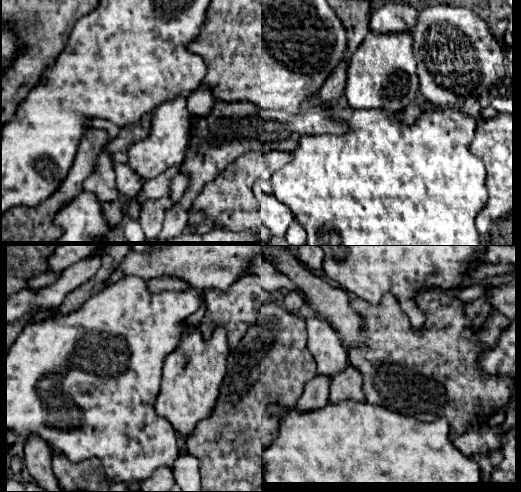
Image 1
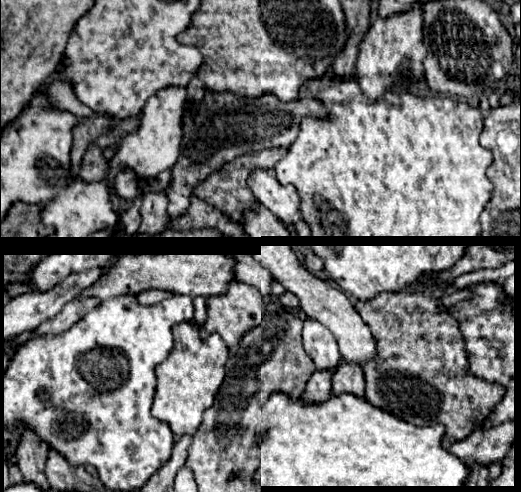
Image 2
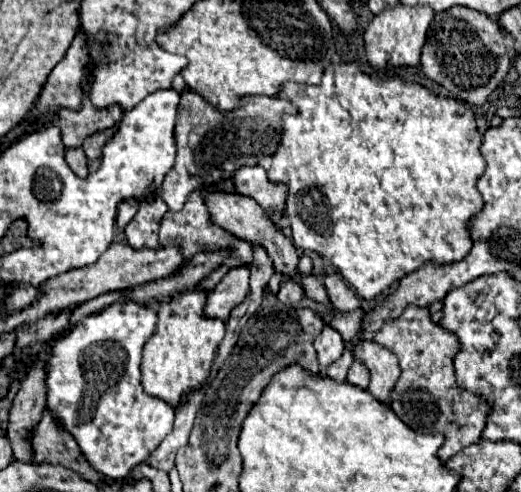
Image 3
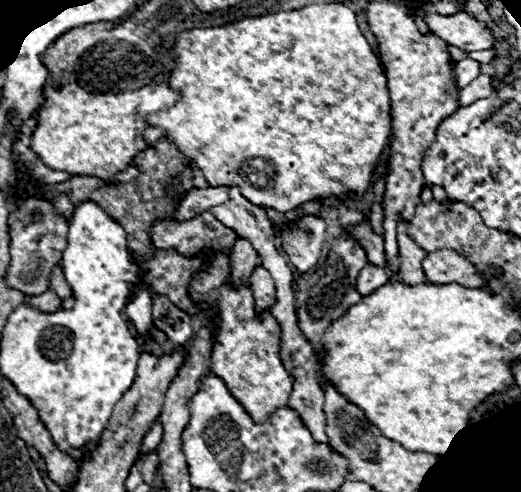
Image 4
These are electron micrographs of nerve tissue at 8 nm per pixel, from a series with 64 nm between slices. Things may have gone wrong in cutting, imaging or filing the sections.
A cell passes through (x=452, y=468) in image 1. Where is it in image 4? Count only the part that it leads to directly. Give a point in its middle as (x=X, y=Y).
(x=419, y=360)

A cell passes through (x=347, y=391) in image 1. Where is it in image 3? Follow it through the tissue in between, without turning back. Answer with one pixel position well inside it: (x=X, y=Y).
(x=358, y=376)

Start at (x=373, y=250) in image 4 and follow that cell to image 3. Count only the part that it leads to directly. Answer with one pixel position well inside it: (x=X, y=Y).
(x=343, y=299)

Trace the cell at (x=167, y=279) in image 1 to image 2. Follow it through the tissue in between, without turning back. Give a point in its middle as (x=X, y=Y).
(x=152, y=297)

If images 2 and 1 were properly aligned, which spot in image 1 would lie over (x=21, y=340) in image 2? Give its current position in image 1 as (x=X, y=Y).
(x=23, y=330)

